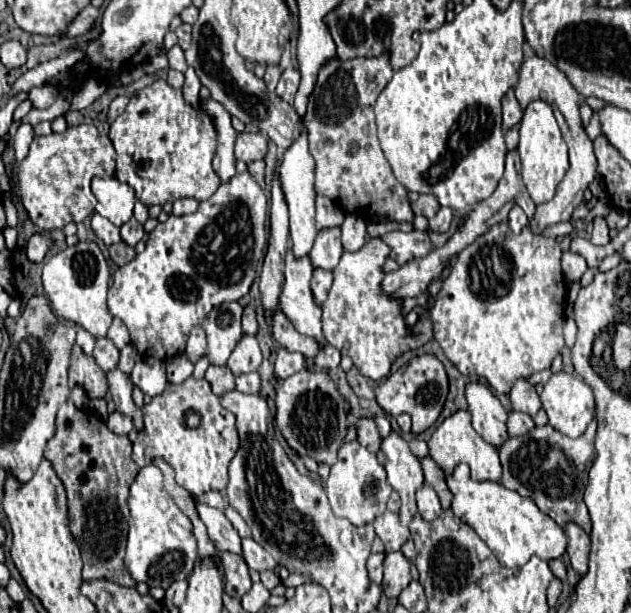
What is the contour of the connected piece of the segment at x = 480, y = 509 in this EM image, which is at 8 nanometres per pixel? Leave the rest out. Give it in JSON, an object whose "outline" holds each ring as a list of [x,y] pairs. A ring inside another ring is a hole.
{"outline":[[[465,463],[457,465],[453,475],[445,475],[445,479],[453,493],[453,513],[477,531],[477,535],[487,543],[501,565],[513,569],[525,565],[533,555],[541,557],[543,561],[551,561],[565,553],[565,531],[531,499],[509,491],[497,481],[473,481]]]}

